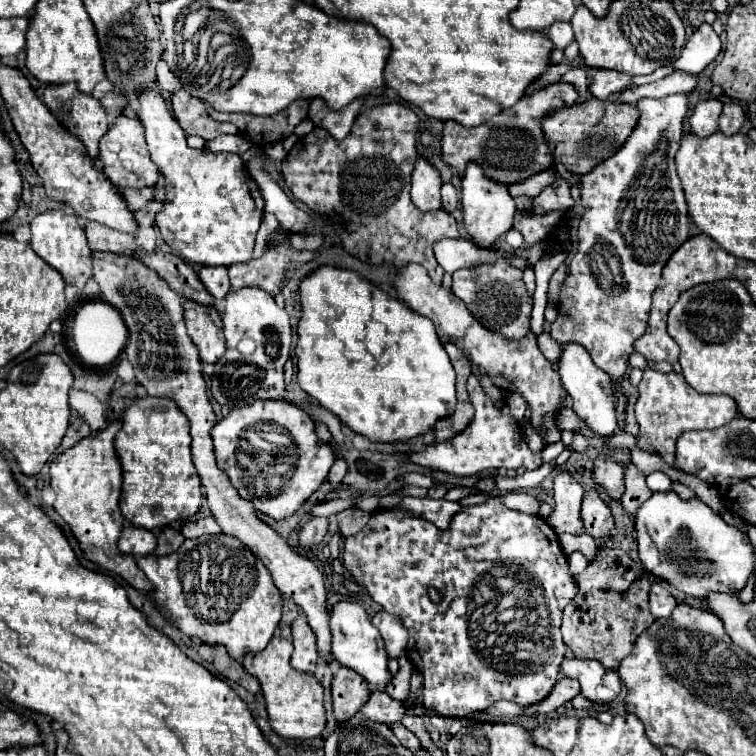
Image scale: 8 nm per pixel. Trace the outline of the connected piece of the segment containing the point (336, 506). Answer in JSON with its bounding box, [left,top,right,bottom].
[310,498,355,517]

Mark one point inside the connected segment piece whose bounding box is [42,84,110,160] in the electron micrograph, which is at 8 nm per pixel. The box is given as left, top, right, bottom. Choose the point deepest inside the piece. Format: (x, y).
(82, 115)

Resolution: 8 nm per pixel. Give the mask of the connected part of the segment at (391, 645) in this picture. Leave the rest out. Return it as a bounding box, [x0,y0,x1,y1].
[372,612,408,658]

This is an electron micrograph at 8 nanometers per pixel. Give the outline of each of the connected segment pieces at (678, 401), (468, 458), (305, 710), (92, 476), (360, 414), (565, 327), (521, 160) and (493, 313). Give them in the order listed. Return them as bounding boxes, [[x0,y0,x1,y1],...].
[[636,366,738,466],[410,374,542,476],[242,636,326,740],[50,422,152,594],[298,266,456,442],[550,94,688,382],[440,82,576,184],[452,258,532,340]]

